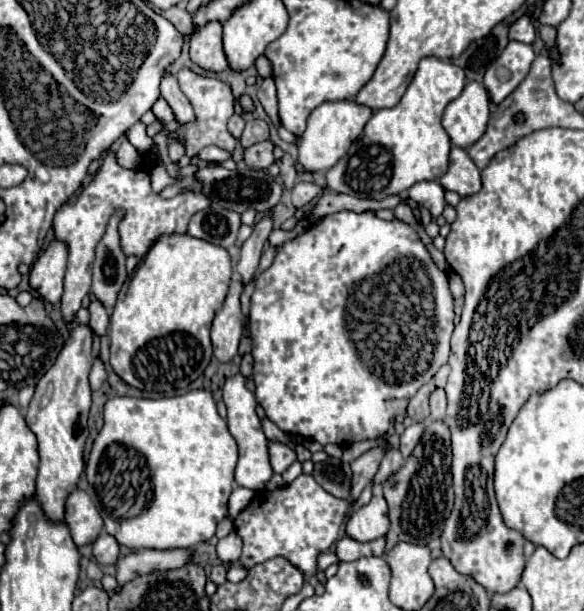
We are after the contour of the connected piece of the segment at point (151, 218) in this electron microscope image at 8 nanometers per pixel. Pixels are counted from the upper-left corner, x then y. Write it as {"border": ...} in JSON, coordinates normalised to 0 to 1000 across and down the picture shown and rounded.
{"border":[[[187,244],[173,277],[159,286],[152,303],[128,322],[128,329],[115,329],[101,339],[91,358],[94,388],[101,394],[111,394],[118,401],[118,430],[111,447],[111,480],[104,489],[104,516],[108,525],[125,525],[128,512],[139,506],[142,486],[156,473],[156,434],[163,424],[163,404],[170,391],[180,381],[180,368],[190,355],[190,349],[200,339],[214,342],[214,358],[204,368],[207,385],[207,404],[214,417],[248,421],[255,404],[283,381],[320,381],[320,365],[327,352],[334,352],[344,342],[358,339],[354,319],[341,313],[313,313],[310,319],[300,319],[296,326],[279,326],[269,316],[259,313],[259,286],[255,277],[231,273],[214,277],[200,267],[197,250]]]}

